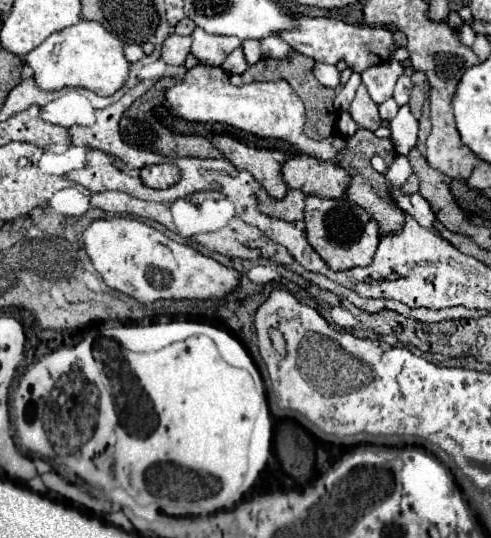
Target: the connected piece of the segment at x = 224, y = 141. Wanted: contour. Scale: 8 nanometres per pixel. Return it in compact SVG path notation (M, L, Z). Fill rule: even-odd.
M213 136L213 146L223 152L223 156L237 168L249 170L255 180L263 184L271 198L283 198L287 194L287 184L283 180L283 164L287 156L279 150L259 150L245 146L231 136Z

